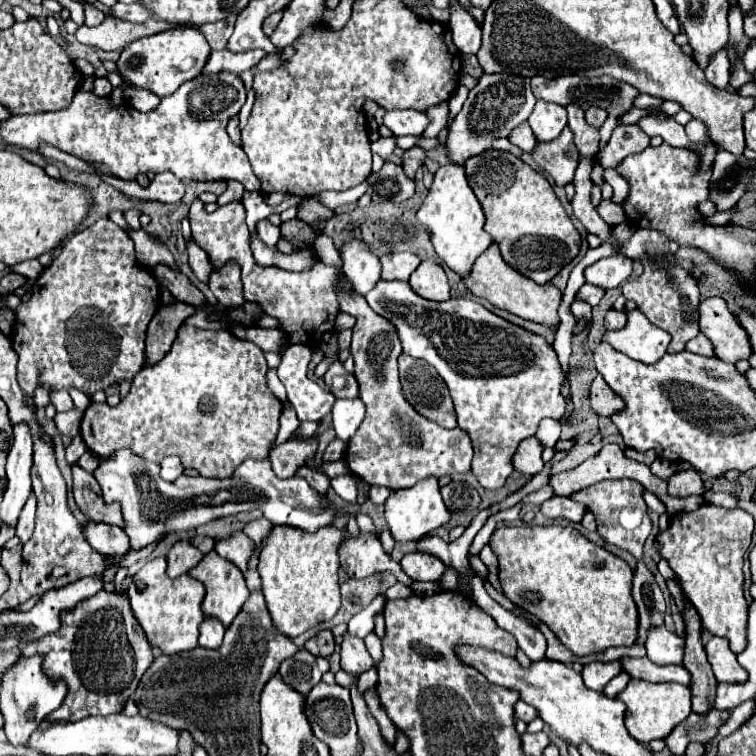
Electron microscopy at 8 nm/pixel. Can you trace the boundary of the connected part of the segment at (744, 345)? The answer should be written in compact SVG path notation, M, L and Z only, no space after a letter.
M710 297L700 301L698 313L700 331L710 339L718 357L732 363L750 357L750 337L746 329L742 329L738 317L734 317L734 313L728 311L724 299Z

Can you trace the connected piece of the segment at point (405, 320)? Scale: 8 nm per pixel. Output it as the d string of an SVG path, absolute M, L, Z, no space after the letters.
M378 281L366 297L368 305L376 313L388 317L396 325L400 341L404 341L404 353L428 361L448 385L458 415L458 427L468 431L474 445L472 473L476 475L480 485L484 485L486 489L502 487L506 477L512 473L510 459L518 443L536 433L540 419L560 419L566 411L566 401L562 395L566 371L562 369L554 347L542 335L530 333L494 315L476 301L464 297L444 303L428 301L418 297L404 281Z

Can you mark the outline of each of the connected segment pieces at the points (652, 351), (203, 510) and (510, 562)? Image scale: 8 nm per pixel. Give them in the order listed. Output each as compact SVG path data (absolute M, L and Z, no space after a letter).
M623 295L615 301L613 308L627 315L628 323L620 331L606 331L604 341L614 349L626 353L628 357L642 363L656 363L662 359L670 345L670 333L654 327L638 309L625 311L626 299Z
M128 449L114 453L112 457L104 457L102 465L94 471L94 477L98 479L104 493L104 503L108 505L120 503L122 507L124 533L130 539L130 551L126 551L120 557L126 557L128 553L136 553L168 537L170 533L190 531L212 519L220 519L244 511L260 509L264 517L274 525L292 525L304 531L316 531L320 527L332 525L336 517L340 517L340 511L332 507L332 501L322 493L314 491L305 479L296 475L290 479L278 479L272 467L268 465L268 461L248 459L228 479L180 475L176 481L168 483L160 479L158 471L160 471L158 463L144 461L128 453Z
M504 525L492 533L490 547L498 557L500 583L504 595L514 605L526 609L528 613L544 621L576 657L602 653L608 647L634 645L636 631L638 631L636 603L632 601L630 595L634 571L624 559L590 543L574 527L560 527L560 525L548 525L548 527L534 527L534 525L506 527Z

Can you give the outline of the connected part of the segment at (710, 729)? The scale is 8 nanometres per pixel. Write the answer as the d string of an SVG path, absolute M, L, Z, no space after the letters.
M710 709L706 715L698 715L698 713L690 713L668 737L666 737L666 745L670 747L670 751L674 755L684 755L686 745L692 741L700 741L700 743L708 743L710 739L714 739L714 735L718 733L718 729L728 721L730 711L718 711L718 709Z

